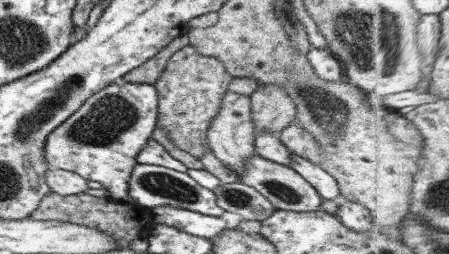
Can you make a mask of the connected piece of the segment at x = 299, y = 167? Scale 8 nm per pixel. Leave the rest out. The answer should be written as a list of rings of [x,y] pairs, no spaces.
[[[291,154],[291,166],[302,178],[305,178],[323,200],[338,201],[340,191],[338,183],[320,165],[313,164],[299,155]]]

